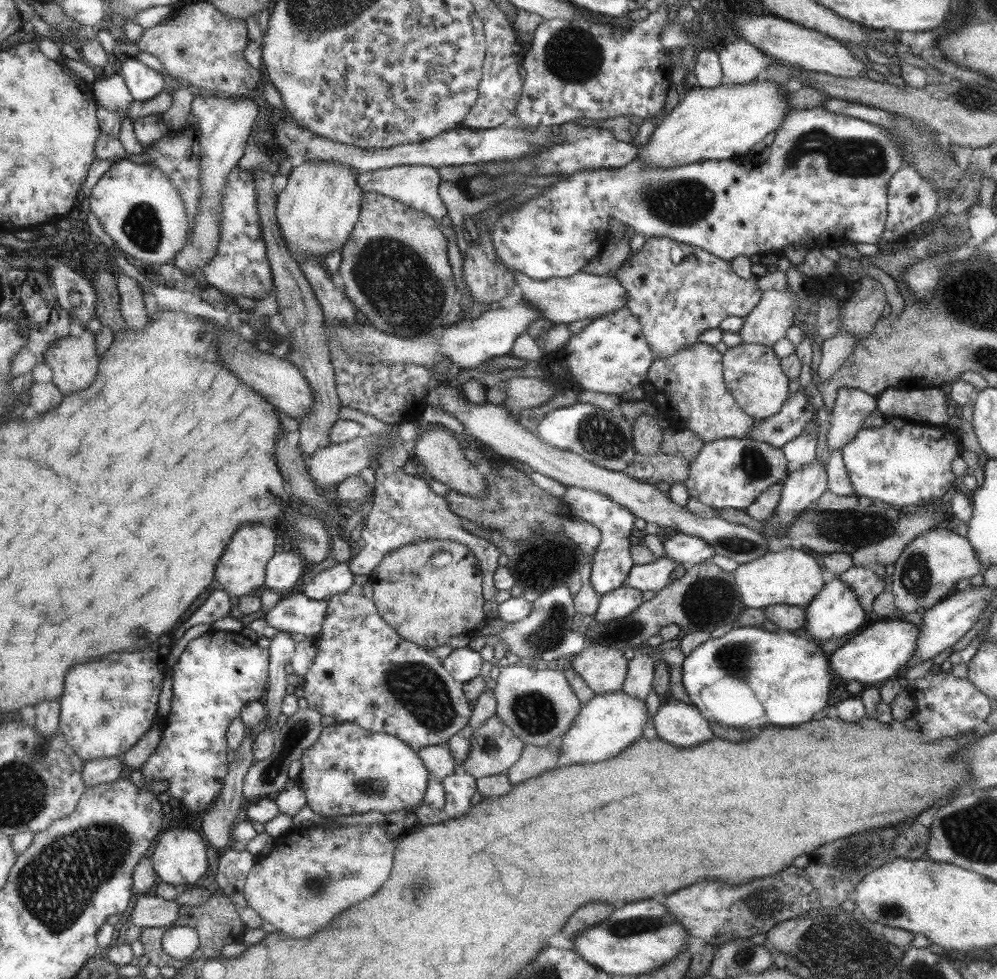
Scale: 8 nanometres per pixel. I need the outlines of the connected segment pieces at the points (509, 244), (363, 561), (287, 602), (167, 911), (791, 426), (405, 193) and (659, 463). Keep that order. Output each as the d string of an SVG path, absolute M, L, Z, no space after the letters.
M823 107L811 108L809 110L787 110L783 116L783 122L774 131L774 141L759 152L759 176L751 174L747 166L739 166L731 159L727 160L706 160L694 162L685 166L675 167L639 167L637 159L631 160L625 166L618 169L595 169L581 170L568 174L563 180L557 181L553 185L543 187L536 196L521 203L518 208L514 208L499 217L490 228L491 245L497 258L505 266L512 270L517 270L521 274L532 279L545 280L545 278L565 278L579 272L585 265L599 253L599 248L603 245L603 240L607 238L609 232L609 220L619 220L625 226L633 228L634 232L642 234L647 238L671 238L675 242L683 242L689 246L699 247L701 250L709 251L715 257L725 259L728 263L738 256L753 256L758 254L763 258L768 258L768 251L782 249L787 244L802 244L808 249L817 251L822 247L841 246L843 240L861 244L878 244L879 237L885 229L886 222L886 199L888 184L895 172L902 166L903 149L897 147L893 137L885 131L883 127L875 126L873 123L863 122L863 119L851 118L849 115L833 113L823 109Z
M399 438L389 449L383 446L377 454L378 458L367 466L373 468L375 482L372 507L360 532L360 540L363 540L365 546L353 551L348 560L349 570L354 575L368 576L391 550L398 550L401 546L423 540L451 540L468 548L475 558L479 559L479 567L483 573L483 594L487 600L494 600L493 596L498 591L494 583L494 572L498 568L497 557L501 553L498 548L487 540L463 530L459 517L447 506L445 497L435 496L424 480L402 472L401 467L405 462L409 462L409 459Z
M286 593L267 613L264 620L278 632L316 636L326 613L326 602L311 600L303 593Z
M153 894L141 895L135 900L131 912L132 927L137 928L170 928L178 918L181 904L156 897Z
M799 388L783 402L777 414L755 422L748 438L781 449L789 440L800 436L815 416L816 410L807 400L803 388Z
M402 164L388 169L359 173L355 176L355 181L362 192L378 193L385 197L395 198L397 202L406 203L415 210L430 214L431 218L442 218L447 215L446 206L438 194L438 184L441 180L437 169L431 166Z
M636 452L623 473L641 483L663 488L673 483L683 484L690 474L689 463L685 458L661 452L651 456L641 456Z

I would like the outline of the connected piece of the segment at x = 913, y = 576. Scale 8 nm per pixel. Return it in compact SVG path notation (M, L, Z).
M938 525L923 532L918 538L915 538L897 557L892 564L893 572L888 577L888 589L893 594L893 602L898 613L907 614L908 612L926 611L931 606L938 604L939 601L949 595L949 589L956 584L959 578L968 578L973 580L979 577L981 573L981 563L975 555L972 544L966 539L954 534L950 526Z

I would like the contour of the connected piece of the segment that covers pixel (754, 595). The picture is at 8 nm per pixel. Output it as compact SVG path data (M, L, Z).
M787 548L781 552L767 552L751 562L739 564L732 573L743 604L749 608L761 609L771 604L805 607L823 588L821 568L815 564L809 552L805 554L801 549Z

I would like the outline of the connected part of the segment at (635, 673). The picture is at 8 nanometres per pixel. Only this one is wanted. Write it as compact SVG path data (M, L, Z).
M635 653L627 662L626 680L621 691L637 699L645 700L645 697L652 690L653 664L655 657L645 655L645 653Z

